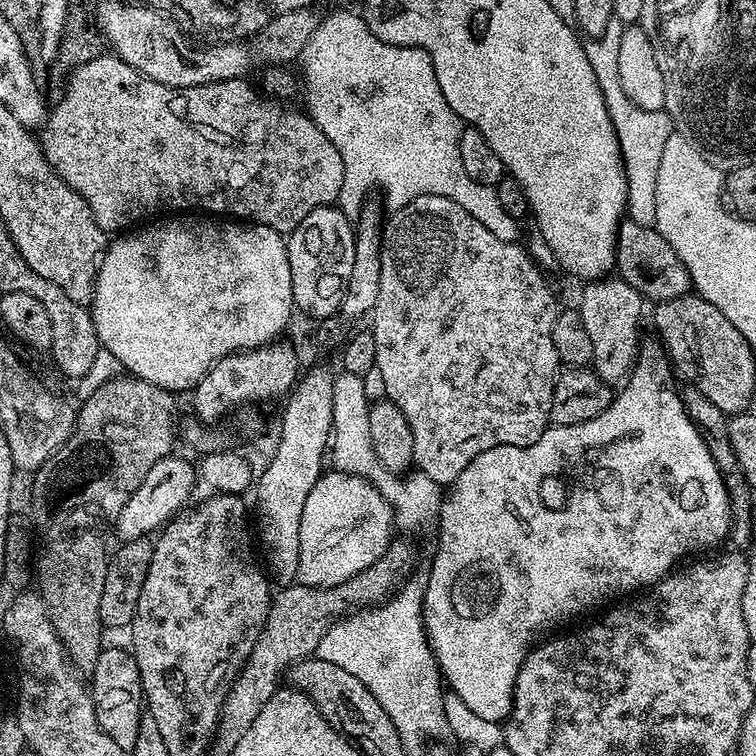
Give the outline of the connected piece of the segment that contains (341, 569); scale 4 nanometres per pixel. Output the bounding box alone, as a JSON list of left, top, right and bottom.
[298,470,393,588]

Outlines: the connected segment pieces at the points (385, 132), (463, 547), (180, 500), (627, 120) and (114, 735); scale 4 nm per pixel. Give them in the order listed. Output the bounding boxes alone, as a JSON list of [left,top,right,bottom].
[[302,66,522,242],[424,342,732,724],[114,454,198,541],[584,23,674,228],[90,647,144,753]]

